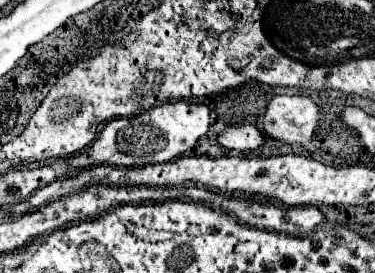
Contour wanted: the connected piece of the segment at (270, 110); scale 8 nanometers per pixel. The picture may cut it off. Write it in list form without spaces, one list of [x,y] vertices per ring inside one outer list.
[[[275,96],[265,112],[263,132],[285,144],[307,144],[315,132],[319,110],[305,96]]]

